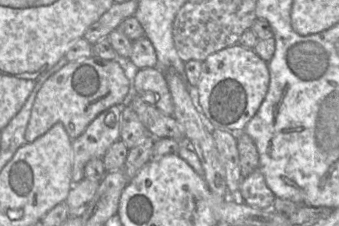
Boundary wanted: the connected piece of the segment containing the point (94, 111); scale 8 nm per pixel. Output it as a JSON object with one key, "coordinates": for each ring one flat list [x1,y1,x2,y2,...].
{"coordinates":[[96,56,68,62,50,76,39,89,26,128,26,142,33,142,56,123,63,124,69,137,79,137,88,125,112,106,129,104,132,68,125,59,105,60]]}

